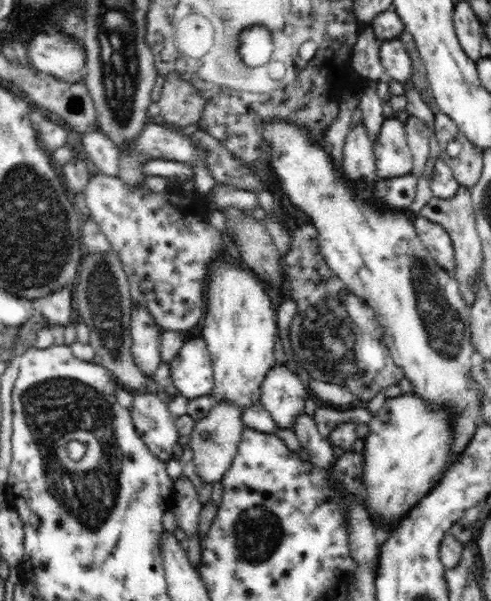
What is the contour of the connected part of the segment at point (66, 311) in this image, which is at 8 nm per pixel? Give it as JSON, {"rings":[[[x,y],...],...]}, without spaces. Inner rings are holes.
{"rings":[[[73,286],[53,291],[51,295],[41,297],[38,301],[41,305],[41,314],[47,318],[49,325],[64,329],[71,323],[71,317],[73,317],[73,310],[75,309]]]}

